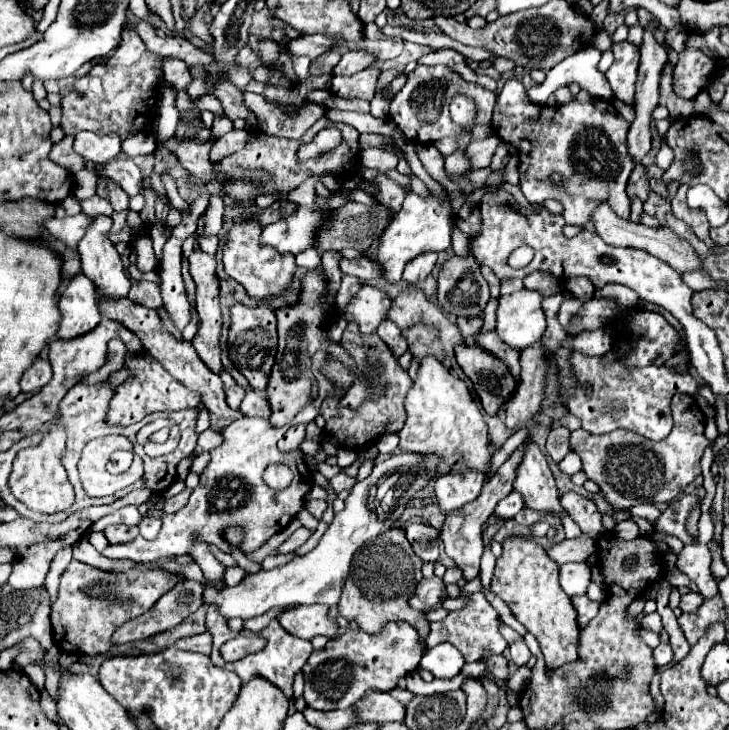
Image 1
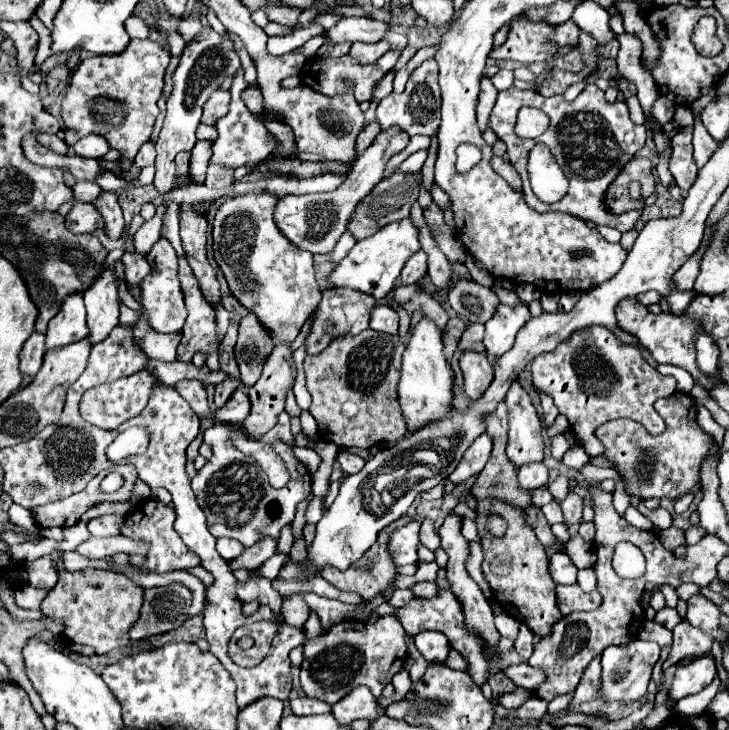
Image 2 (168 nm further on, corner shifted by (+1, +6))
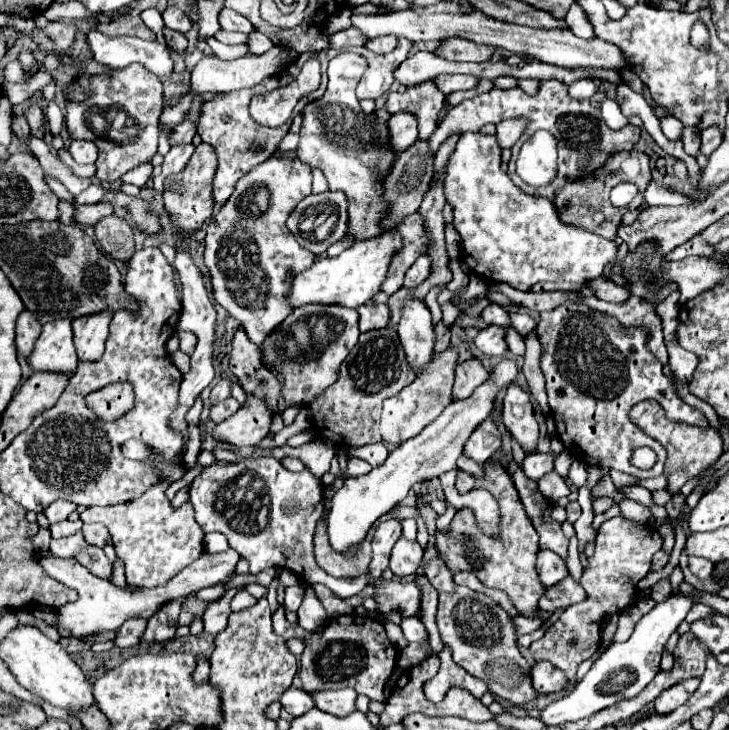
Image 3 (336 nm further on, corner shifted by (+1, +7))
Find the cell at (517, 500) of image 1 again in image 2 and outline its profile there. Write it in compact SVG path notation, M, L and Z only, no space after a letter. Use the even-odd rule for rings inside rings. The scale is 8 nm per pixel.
M538 462L538 464L526 464L518 468L518 486L522 490L534 490L544 486L548 480L548 468Z

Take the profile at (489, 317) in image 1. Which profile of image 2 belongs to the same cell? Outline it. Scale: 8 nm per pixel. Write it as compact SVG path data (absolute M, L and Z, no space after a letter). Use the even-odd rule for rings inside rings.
M470 324L460 338L458 350L470 350L476 342L482 342L482 336L484 336L484 324Z

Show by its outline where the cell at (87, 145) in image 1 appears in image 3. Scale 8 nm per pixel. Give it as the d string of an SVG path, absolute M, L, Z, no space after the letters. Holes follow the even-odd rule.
M72 141L70 147L68 147L70 155L74 157L76 163L80 165L88 165L88 163L94 163L96 157L98 157L98 149L94 143L90 141Z

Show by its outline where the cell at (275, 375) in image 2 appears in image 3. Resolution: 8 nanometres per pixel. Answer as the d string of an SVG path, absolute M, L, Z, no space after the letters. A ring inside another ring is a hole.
M248 395L246 405L230 419L218 423L212 431L214 439L234 447L248 447L260 443L270 431L272 411L254 395Z

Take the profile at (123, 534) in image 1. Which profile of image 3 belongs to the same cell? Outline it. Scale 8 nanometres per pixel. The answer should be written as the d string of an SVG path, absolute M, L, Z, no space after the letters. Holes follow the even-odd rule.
M90 523L90 525L84 525L84 527L82 527L82 533L84 533L86 543L96 545L96 547L104 547L104 545L106 545L108 531L106 531L106 527L104 527L102 523Z

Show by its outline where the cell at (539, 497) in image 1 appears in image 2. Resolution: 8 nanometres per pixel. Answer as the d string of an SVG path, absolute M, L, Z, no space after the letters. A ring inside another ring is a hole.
M518 380L510 384L504 402L508 406L510 420L506 456L518 468L530 462L542 462L544 458L544 440L540 434L542 422L528 392L522 388Z

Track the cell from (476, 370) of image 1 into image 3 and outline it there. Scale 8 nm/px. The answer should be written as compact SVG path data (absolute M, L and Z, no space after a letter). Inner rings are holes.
M470 359L470 361L464 361L464 363L456 365L456 379L454 379L452 399L470 397L474 393L474 389L478 385L482 385L486 379L488 379L488 373L478 359Z

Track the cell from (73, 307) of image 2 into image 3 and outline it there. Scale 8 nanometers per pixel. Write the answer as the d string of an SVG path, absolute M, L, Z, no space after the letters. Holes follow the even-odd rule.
M58 319L42 327L42 335L34 343L34 351L28 357L28 365L34 371L62 373L72 377L78 365L76 349L72 343L72 319Z

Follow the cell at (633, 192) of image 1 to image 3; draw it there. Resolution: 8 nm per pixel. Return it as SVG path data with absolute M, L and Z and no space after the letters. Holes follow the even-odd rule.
M640 151L614 153L614 155L608 157L604 167L598 167L598 171L594 171L594 175L584 177L582 181L578 179L578 181L562 187L562 191L558 191L558 195L554 195L554 207L558 209L558 215L564 223L572 223L574 227L594 231L596 235L602 235L604 239L614 241L618 225L620 225L620 209L616 209L610 203L612 187L616 187L618 183L636 185L638 195L626 207L628 209L638 209L638 205L644 203L644 189L646 189L648 181L650 181L650 159L648 159L646 153L640 153Z

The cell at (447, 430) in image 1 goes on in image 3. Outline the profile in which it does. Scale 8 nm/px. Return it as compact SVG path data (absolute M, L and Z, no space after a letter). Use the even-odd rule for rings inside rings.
M412 299L402 305L398 335L408 355L408 363L416 373L422 371L422 367L434 357L434 325L424 301Z

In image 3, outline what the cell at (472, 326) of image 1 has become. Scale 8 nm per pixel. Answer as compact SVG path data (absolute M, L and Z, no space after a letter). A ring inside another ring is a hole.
M440 321L436 327L434 327L434 333L436 333L436 353L442 353L444 349L448 349L448 345L450 345L450 329Z

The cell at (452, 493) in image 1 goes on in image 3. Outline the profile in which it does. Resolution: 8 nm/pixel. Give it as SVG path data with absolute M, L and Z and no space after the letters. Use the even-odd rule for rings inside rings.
M484 419L484 423L474 429L474 433L470 435L470 439L466 441L466 447L464 447L464 453L468 457L472 457L478 465L486 463L492 453L496 453L502 445L502 435L494 423L494 419Z

